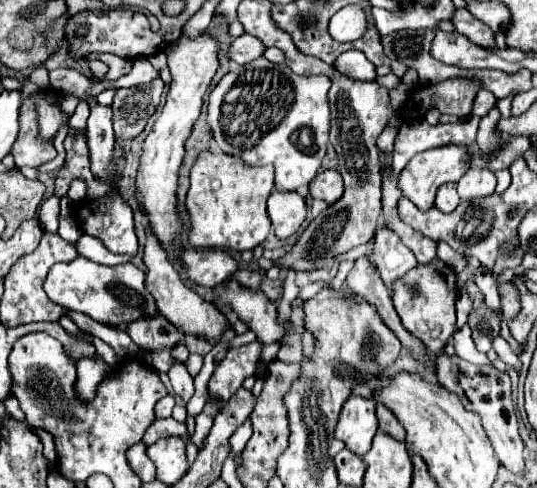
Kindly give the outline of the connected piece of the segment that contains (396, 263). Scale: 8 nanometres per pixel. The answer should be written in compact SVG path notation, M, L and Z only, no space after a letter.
M382 223L376 230L374 238L374 252L370 260L376 264L376 268L382 274L384 284L392 290L392 284L398 276L404 276L410 268L416 266L416 258L410 248L402 244L402 240L388 230Z

